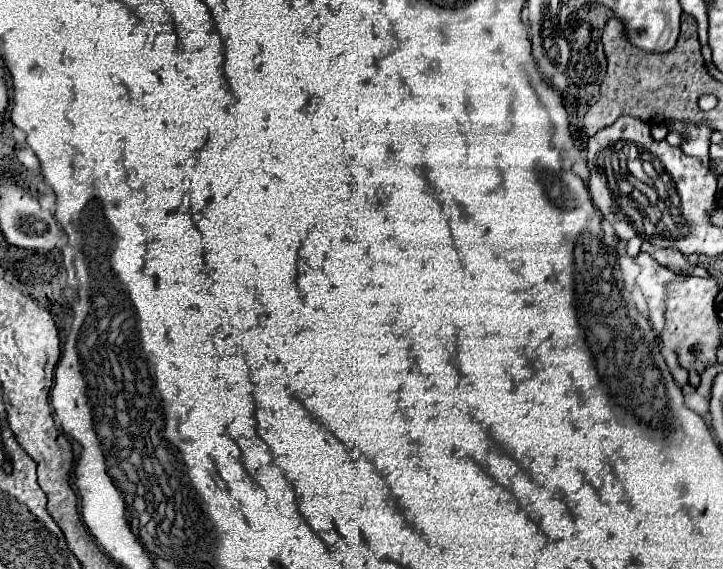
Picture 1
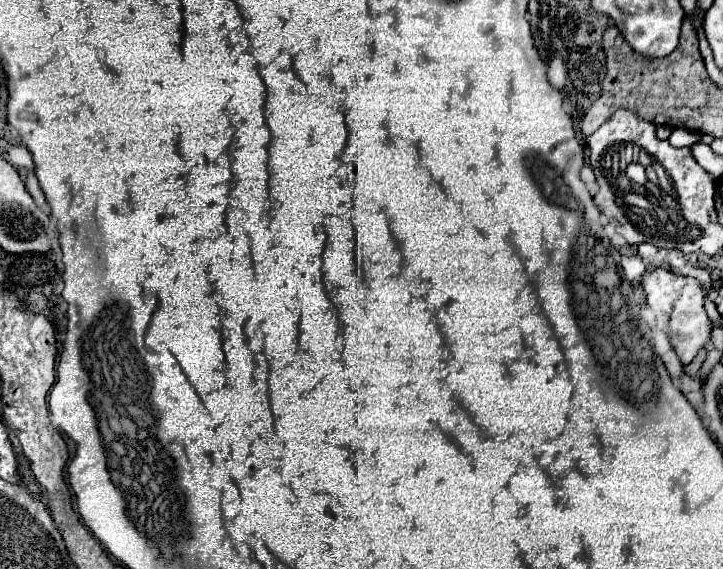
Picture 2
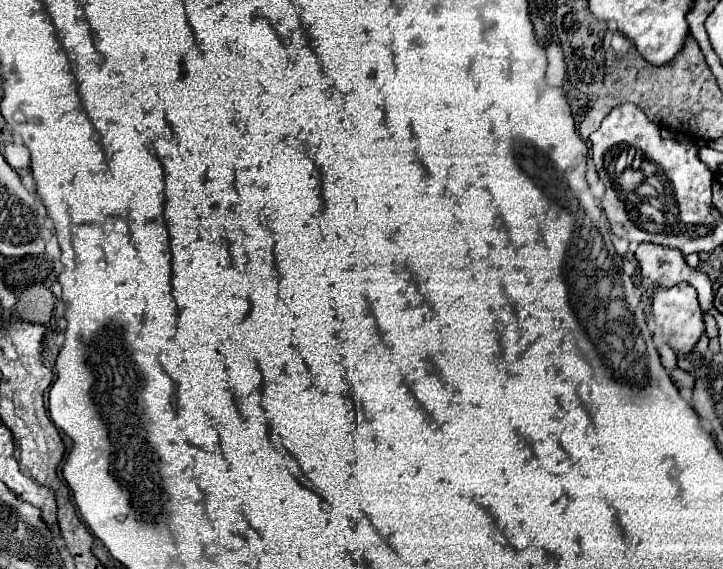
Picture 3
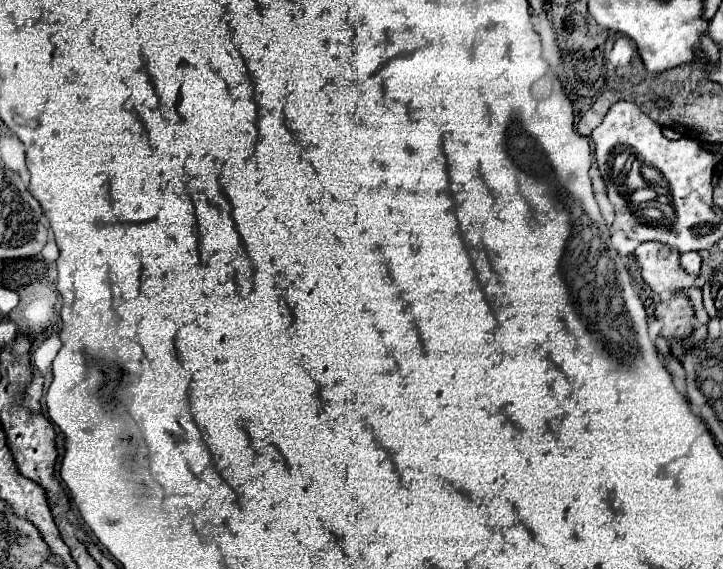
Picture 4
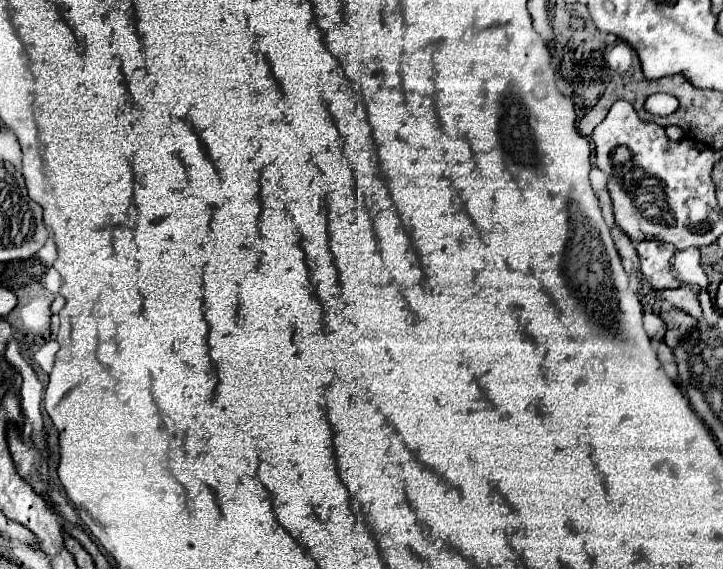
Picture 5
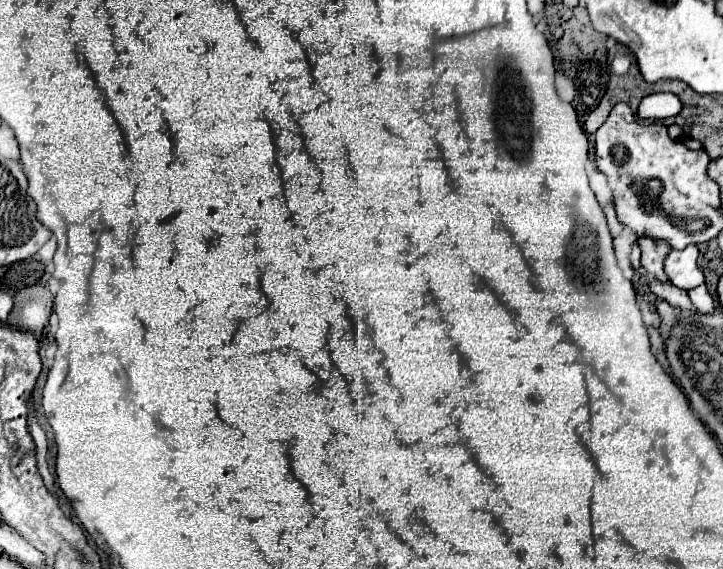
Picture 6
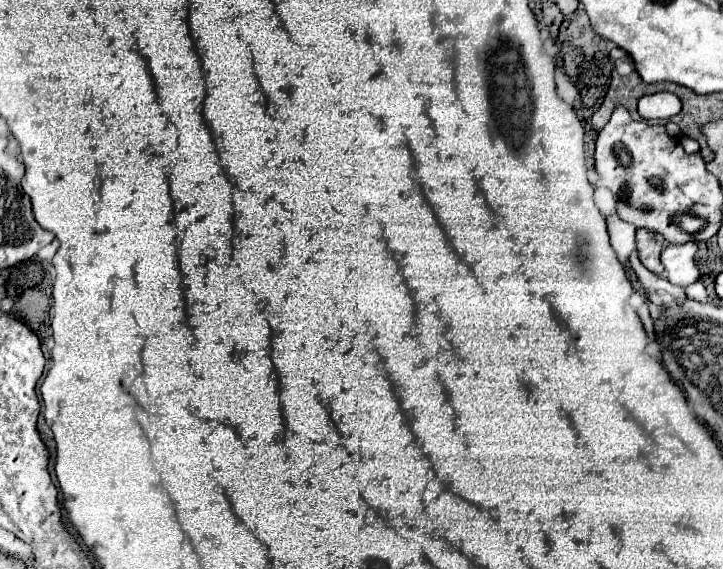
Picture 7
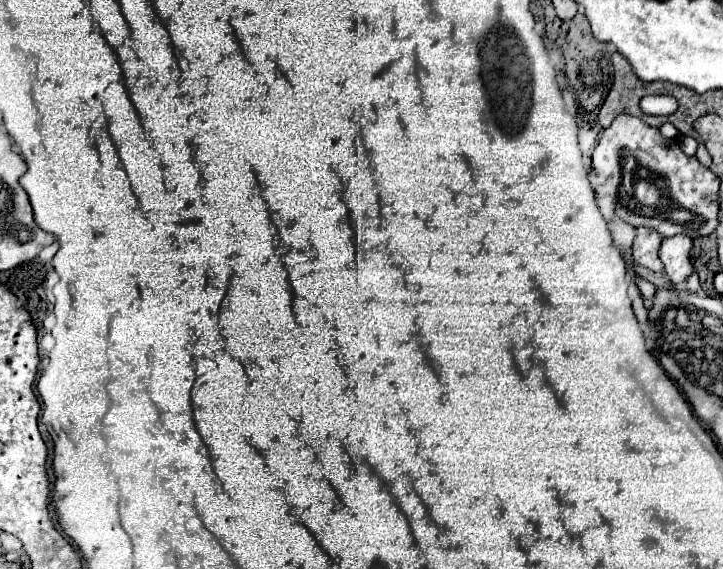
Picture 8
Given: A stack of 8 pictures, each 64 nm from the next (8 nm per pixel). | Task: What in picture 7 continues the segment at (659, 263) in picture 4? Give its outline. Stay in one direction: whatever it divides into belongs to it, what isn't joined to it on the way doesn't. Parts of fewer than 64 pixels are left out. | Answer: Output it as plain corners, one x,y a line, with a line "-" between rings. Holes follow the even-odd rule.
640,228
636,232
636,250
640,262
652,270
654,274
662,274
664,266
660,264
660,252
664,248
664,238
658,232
652,232
648,228

